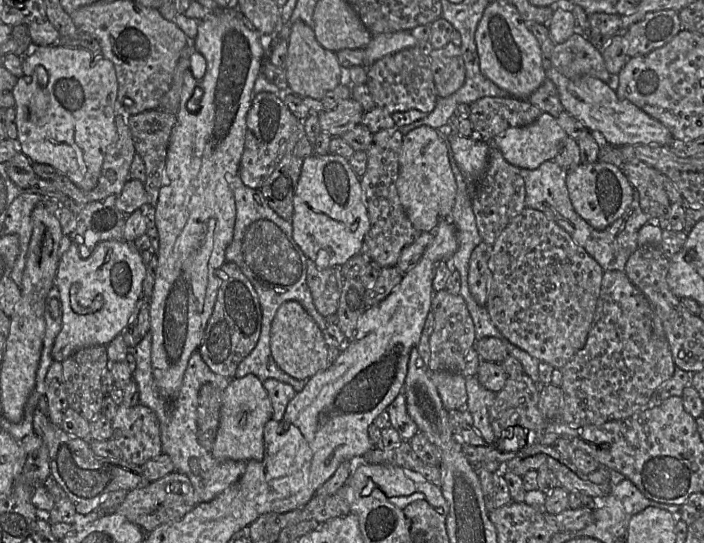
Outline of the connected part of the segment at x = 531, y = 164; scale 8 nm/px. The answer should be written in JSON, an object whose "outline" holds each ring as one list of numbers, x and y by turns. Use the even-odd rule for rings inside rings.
{"outline":[[542,112,540,116,530,125,523,127,513,127,505,130,492,140,503,157,510,164,520,168,534,170,543,162,553,160,558,153,562,141,569,137,558,124,556,118,547,112]]}

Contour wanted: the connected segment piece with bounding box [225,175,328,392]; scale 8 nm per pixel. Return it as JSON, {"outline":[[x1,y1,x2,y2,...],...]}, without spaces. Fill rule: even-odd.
{"outline":[[237,175,232,181,232,193,236,207,236,220,233,238,227,246,225,252,226,261,236,264,243,274,249,279,258,295,262,309,261,335,255,348,238,365,235,377,239,378,248,374,253,374,261,381,272,378,280,382,287,383,291,385,296,392,300,392,304,388,306,381,293,378,278,367,271,354,270,340,271,325,276,312,284,302,290,300,300,303,313,318,321,331,326,329,328,326,325,321,325,317,323,317,314,306,311,292,307,285,308,259,293,238,293,227,291,222,284,220,268,205,259,189,251,189,247,187]]}

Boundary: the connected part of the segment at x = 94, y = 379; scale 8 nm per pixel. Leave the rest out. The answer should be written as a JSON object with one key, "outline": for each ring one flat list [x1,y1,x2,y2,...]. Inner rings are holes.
{"outline":[[106,346,81,348,61,363,69,408,86,420,93,420,99,415,105,396,101,376,109,366]]}

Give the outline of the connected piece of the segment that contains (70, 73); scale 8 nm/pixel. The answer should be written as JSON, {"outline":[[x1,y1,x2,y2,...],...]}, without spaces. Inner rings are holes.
{"outline":[[59,45,34,46,22,57,24,75,13,88,15,99,18,148,32,163,47,164,68,177,77,187,90,191,98,183,105,155,117,139,118,82,113,63,103,55,94,55,84,48],[41,88,48,109,43,117,34,111,34,92]]}

